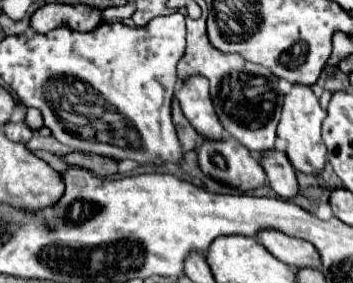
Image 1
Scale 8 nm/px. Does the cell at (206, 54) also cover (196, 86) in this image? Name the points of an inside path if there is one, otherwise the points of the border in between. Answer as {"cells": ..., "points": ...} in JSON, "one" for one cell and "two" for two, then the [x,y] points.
{"cells":"two","points":[[179,80],[184,80],[197,74],[206,77],[209,81],[211,104],[214,105],[216,115],[225,129],[226,135]]}

